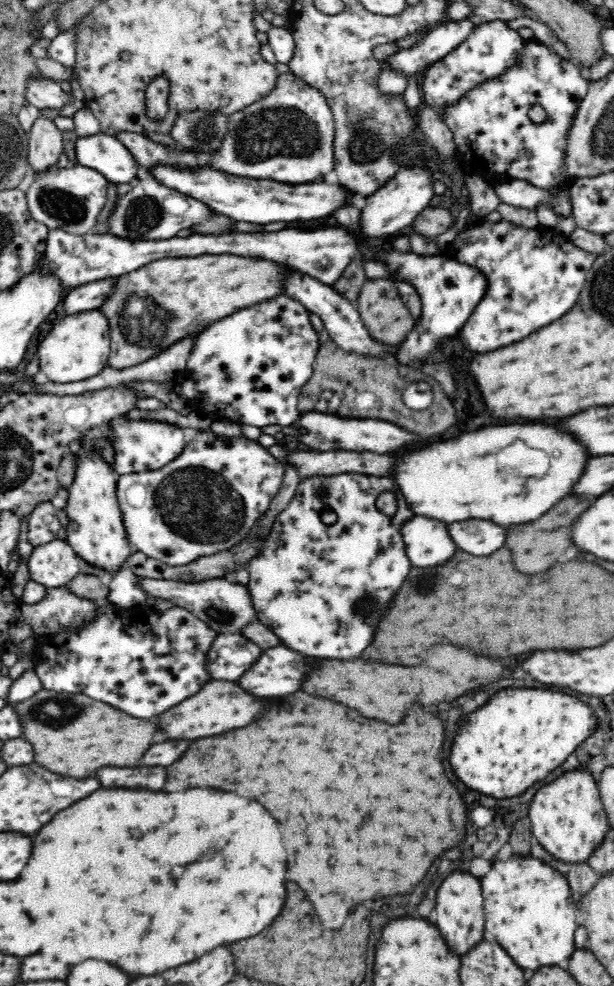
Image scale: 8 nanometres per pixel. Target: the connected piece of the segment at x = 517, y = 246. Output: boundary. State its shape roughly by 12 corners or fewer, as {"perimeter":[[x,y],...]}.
{"perimeter":[[466,226],[441,253],[487,287],[456,334],[477,353],[576,306],[597,258],[564,233]]}

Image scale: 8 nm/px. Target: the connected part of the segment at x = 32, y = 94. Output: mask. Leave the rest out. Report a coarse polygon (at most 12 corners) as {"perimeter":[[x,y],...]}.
{"perimeter":[[30,78],[28,103],[60,111],[72,100],[59,82]]}

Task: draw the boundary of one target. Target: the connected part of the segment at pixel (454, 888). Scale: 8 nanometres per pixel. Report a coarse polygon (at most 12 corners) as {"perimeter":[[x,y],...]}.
{"perimeter":[[452,874],[428,918],[462,958],[487,938],[480,882]]}

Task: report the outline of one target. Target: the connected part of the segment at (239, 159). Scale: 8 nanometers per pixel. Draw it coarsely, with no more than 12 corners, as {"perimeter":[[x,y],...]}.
{"perimeter":[[292,71],[228,116],[217,149],[120,132],[143,170],[288,185],[334,170],[328,99]]}

